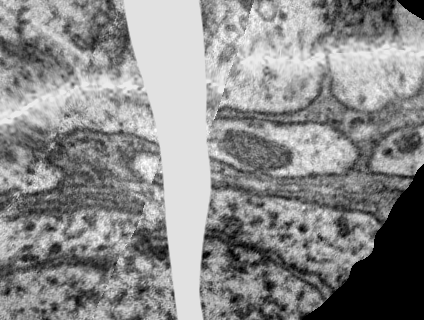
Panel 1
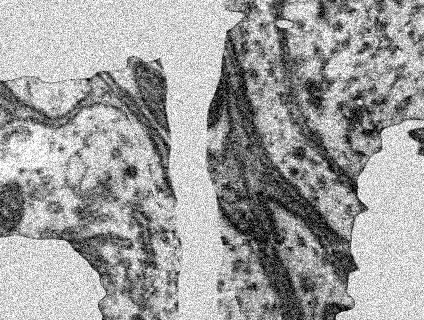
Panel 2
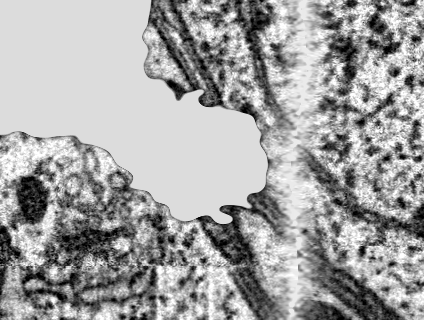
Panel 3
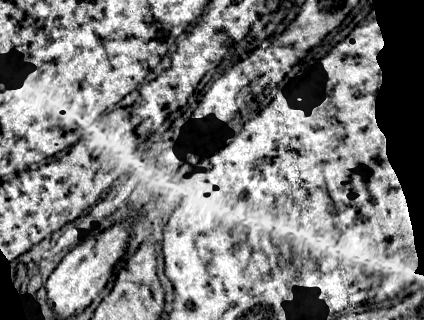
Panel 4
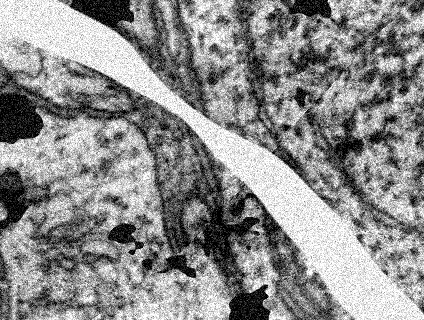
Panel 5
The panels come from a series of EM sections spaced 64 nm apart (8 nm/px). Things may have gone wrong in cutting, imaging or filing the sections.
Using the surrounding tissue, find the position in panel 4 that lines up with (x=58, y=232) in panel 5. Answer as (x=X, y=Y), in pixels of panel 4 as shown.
(x=280, y=265)

